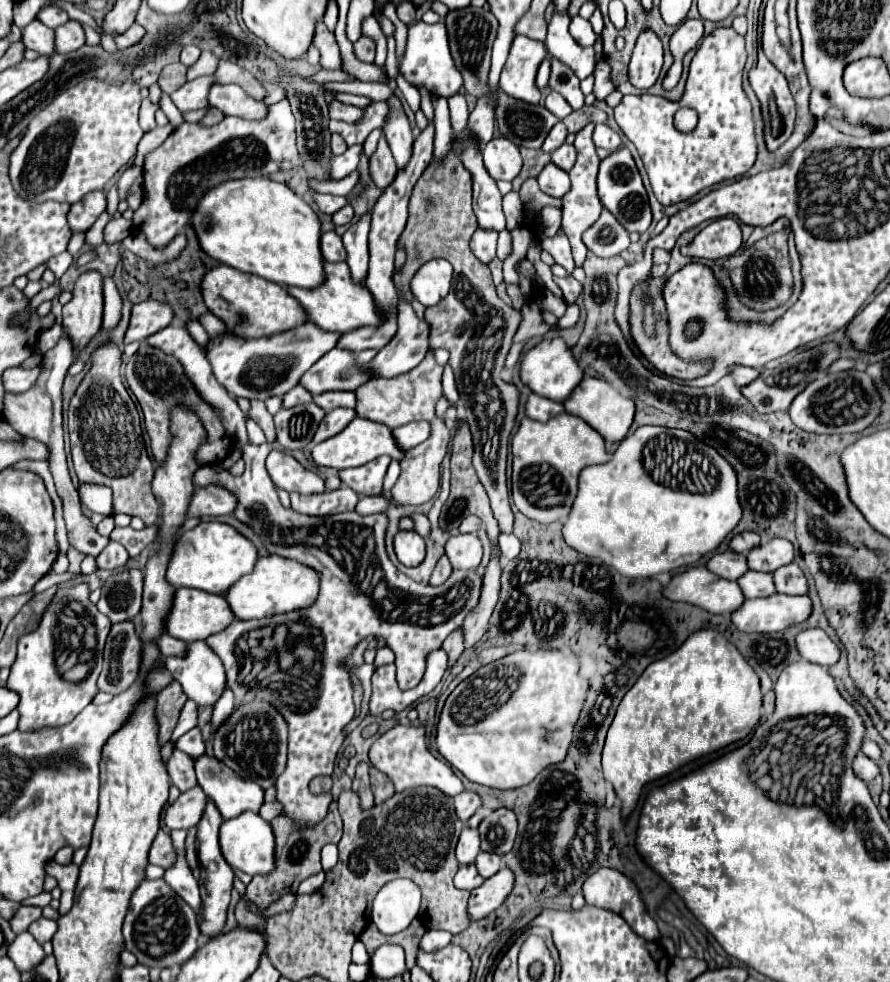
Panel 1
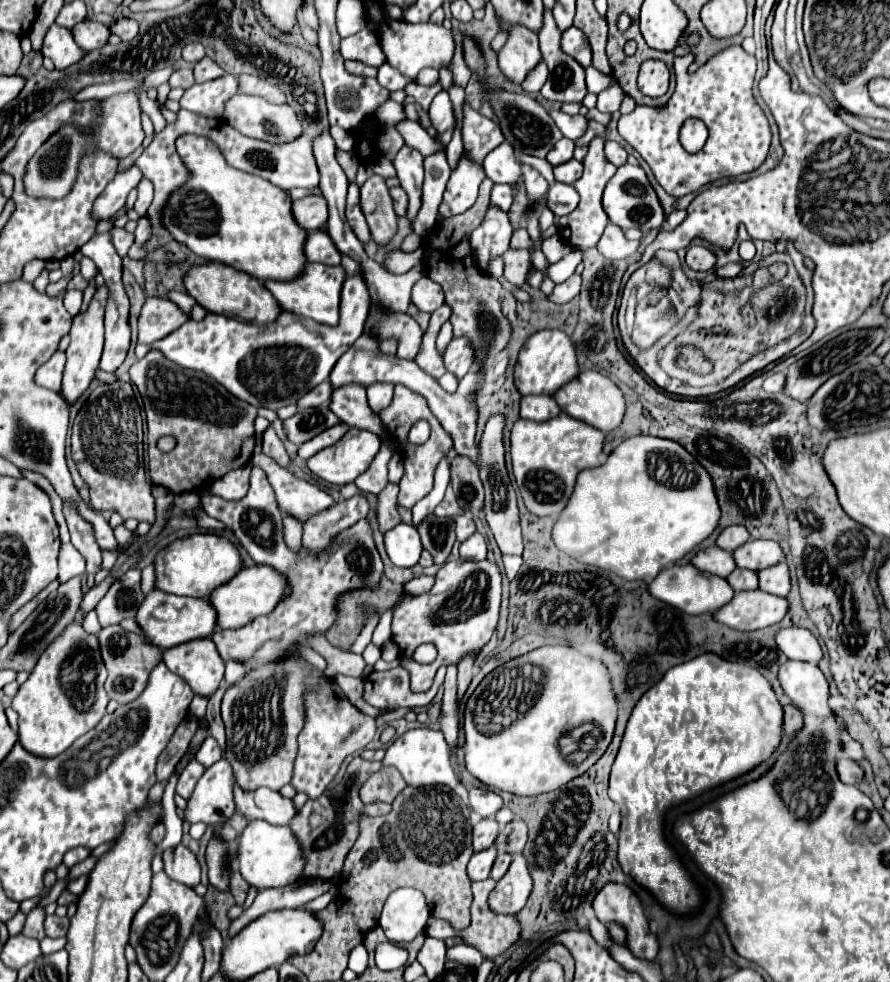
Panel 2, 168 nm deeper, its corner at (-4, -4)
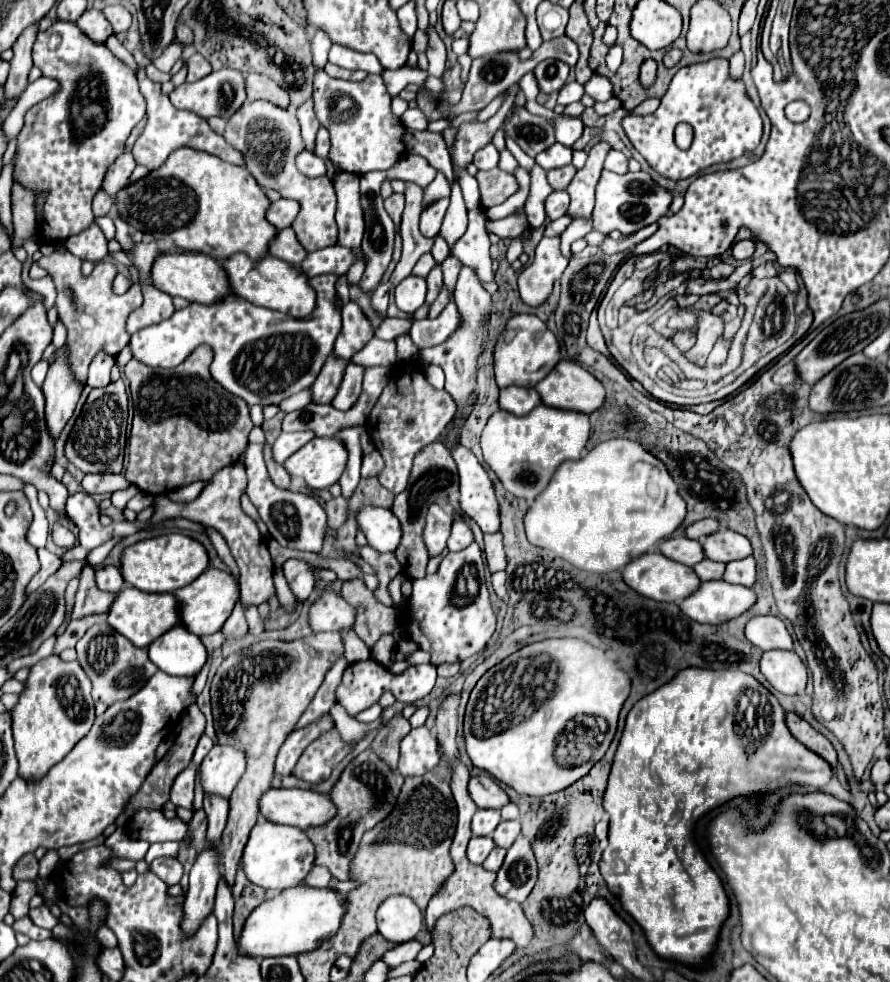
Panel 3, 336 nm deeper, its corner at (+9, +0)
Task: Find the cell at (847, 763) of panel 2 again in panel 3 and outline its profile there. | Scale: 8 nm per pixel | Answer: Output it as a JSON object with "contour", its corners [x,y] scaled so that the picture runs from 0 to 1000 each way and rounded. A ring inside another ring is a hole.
{"contour":[[[769,680],[753,695],[719,711],[706,725],[703,739],[690,768],[688,784],[683,790],[683,802],[679,807],[679,825],[685,829],[683,864],[676,868],[674,888],[683,904],[697,914],[703,929],[724,945],[730,963],[753,978],[787,984],[800,969],[807,947],[818,933],[818,914],[813,902],[779,860],[778,839],[798,823],[822,815],[825,811],[856,809],[856,804],[870,804],[874,798],[908,798],[917,804],[926,802],[937,786],[924,770],[910,766],[885,743],[881,735],[881,723],[872,709],[865,707],[847,688],[831,682],[793,682]],[[838,707],[852,721],[852,737],[843,741],[829,741],[831,709]]]}

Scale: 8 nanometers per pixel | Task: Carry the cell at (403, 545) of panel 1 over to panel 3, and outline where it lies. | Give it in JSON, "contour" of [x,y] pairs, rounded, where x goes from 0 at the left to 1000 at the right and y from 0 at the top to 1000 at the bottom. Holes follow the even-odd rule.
{"contour":[[[409,515],[402,521],[402,536],[413,554],[427,564],[445,562],[449,556],[449,532],[436,517]]]}

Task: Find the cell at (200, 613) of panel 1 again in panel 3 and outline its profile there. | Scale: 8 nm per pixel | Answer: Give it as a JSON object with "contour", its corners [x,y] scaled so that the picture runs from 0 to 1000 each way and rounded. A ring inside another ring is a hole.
{"contour":[[[139,597],[124,619],[121,633],[151,658],[169,658],[175,650],[180,650],[180,646],[189,644],[202,633],[200,611],[193,605],[166,605],[166,603],[157,603],[155,599]]]}

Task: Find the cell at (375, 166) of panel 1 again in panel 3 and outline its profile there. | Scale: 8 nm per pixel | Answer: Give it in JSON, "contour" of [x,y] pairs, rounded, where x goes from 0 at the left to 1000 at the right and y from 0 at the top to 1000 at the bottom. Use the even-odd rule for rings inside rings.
{"contour":[[[440,198],[438,202],[431,204],[431,212],[436,216],[436,220],[440,222],[440,226],[445,228],[445,232],[449,230],[449,220],[452,220],[452,214],[454,214],[454,198]]]}

